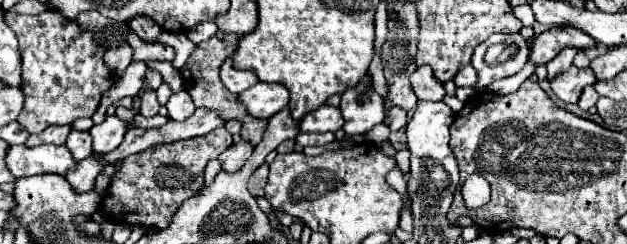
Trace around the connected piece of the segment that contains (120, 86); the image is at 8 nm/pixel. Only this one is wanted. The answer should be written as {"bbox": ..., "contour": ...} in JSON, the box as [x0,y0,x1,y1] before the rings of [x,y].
{"bbox":[93,60,147,122],"contour":[[[137,60],[131,62],[131,64],[127,66],[127,70],[125,70],[121,76],[115,78],[115,84],[111,86],[111,90],[103,96],[101,108],[95,112],[93,122],[103,122],[103,118],[105,118],[105,114],[107,114],[107,108],[109,108],[109,106],[117,104],[117,102],[123,100],[125,96],[135,96],[135,94],[141,90],[141,86],[143,86],[145,70],[147,70],[145,62],[137,62]]]}

